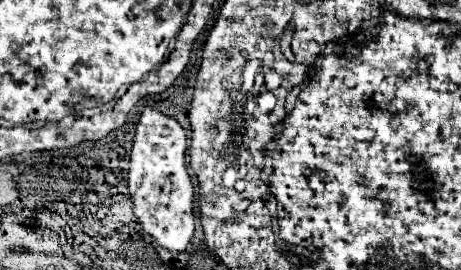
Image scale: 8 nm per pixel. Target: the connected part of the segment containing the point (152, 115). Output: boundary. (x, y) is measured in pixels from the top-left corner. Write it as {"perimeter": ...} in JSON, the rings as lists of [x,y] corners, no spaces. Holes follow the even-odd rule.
{"perimeter":[[[145,107],[137,125],[133,149],[129,147],[129,141],[125,139],[125,133],[113,131],[111,143],[96,143],[94,153],[101,156],[98,166],[101,170],[108,169],[115,175],[122,170],[122,178],[128,181],[131,201],[135,199],[133,209],[137,223],[141,229],[151,235],[161,247],[181,253],[189,245],[193,231],[195,231],[195,217],[193,217],[193,181],[189,177],[187,165],[185,165],[185,151],[187,151],[187,135],[183,127],[173,119],[157,109]],[[129,169],[129,173],[127,173]],[[151,173],[153,173],[153,209],[149,207],[149,189],[151,189]],[[135,193],[135,197],[133,197]]]}

